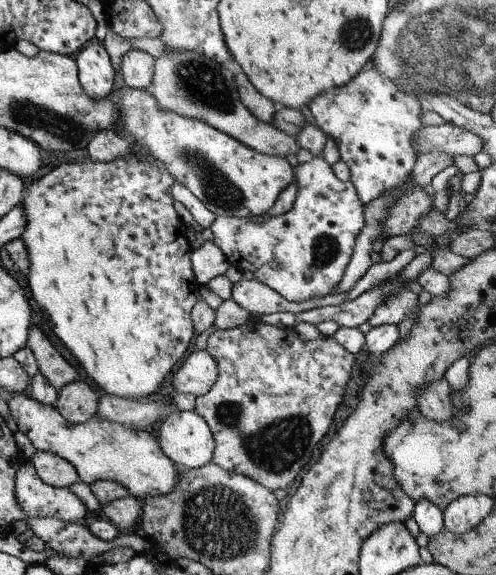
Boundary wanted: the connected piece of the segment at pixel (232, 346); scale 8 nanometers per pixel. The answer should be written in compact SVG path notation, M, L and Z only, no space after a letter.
M254 317L254 319L245 322L245 324L241 324L241 326L229 329L217 329L211 332L211 334L207 336L204 350L215 360L218 370L217 380L215 380L215 384L211 386L209 392L206 392L202 397L195 397L194 411L207 423L211 431L214 440L212 461L217 464L218 467L223 467L225 472L234 472L235 474L249 477L272 492L291 486L293 480L295 480L295 476L299 474L299 470L307 464L311 452L313 452L313 446L315 446L315 444L325 436L327 430L329 430L329 424L331 424L331 420L333 420L333 412L337 410L337 406L339 406L341 398L343 398L345 386L349 380L351 366L353 366L354 362L353 356L341 348L331 337L326 338L321 336L321 338L312 340L301 340L293 328L281 329L273 327L260 321L259 317Z

